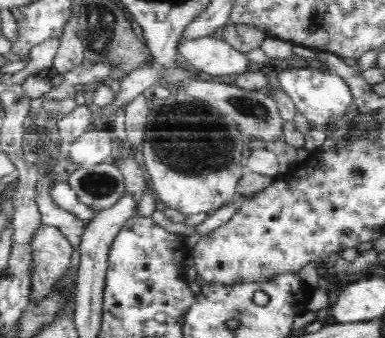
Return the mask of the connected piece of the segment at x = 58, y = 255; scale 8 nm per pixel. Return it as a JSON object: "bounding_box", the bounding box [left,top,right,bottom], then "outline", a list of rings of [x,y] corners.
{"bounding_box":[30,225,73,304],"outline":[[[40,225],[30,241],[31,248],[31,287],[30,304],[46,298],[58,282],[58,274],[70,268],[73,246],[69,239],[56,226]]]}

